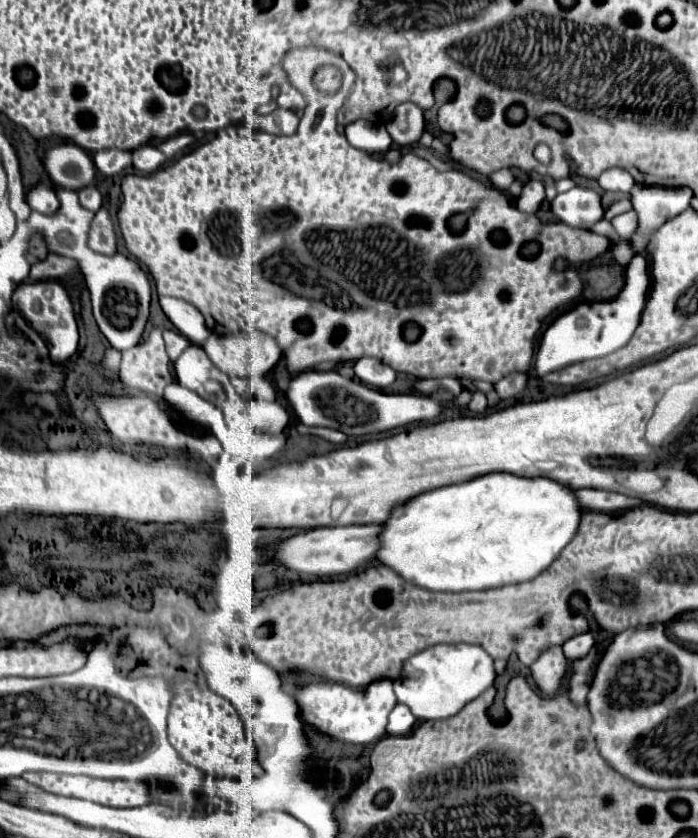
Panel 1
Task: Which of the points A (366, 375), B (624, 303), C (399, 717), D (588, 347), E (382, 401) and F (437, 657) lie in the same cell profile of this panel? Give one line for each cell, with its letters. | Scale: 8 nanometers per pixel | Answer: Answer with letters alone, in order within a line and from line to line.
A
B D
C
E
F

